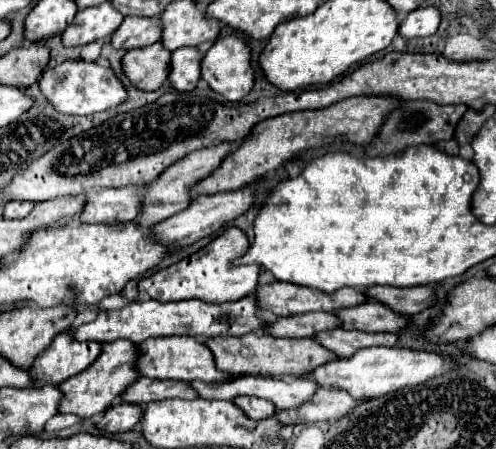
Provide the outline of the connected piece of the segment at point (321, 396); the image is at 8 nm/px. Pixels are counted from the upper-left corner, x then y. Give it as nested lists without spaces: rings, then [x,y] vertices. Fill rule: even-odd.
[[[318,388],[310,400],[296,408],[296,418],[292,418],[286,410],[276,410],[278,422],[286,424],[316,424],[338,420],[348,414],[358,402],[344,394],[344,390],[326,390]]]

